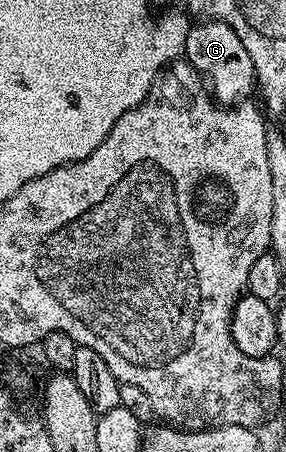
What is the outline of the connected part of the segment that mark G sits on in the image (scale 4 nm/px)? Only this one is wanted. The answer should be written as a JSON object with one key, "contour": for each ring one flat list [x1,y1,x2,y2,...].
{"contour":[[196,21,186,33,183,58,202,76,213,100,220,105,235,105,245,102,257,86,254,61,246,53,246,45,238,41,238,33,229,23,219,21]]}

